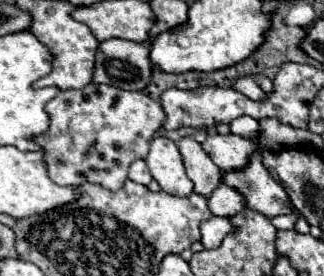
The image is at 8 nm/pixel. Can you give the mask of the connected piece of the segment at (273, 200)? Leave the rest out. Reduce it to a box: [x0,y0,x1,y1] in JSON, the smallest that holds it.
[222,150,290,218]

